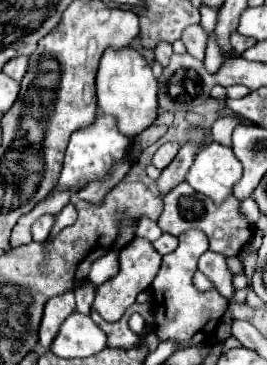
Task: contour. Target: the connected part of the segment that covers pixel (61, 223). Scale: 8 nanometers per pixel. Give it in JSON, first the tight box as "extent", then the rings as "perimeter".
{"extent":[52,203,76,235],"perimeter":[[[68,203],[58,215],[54,215],[54,227],[52,227],[52,235],[56,235],[58,231],[62,231],[64,227],[72,225],[76,221],[76,207],[72,203]]]}

